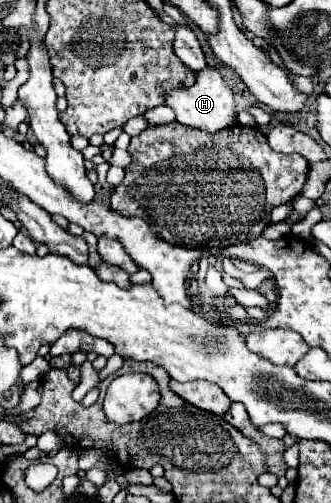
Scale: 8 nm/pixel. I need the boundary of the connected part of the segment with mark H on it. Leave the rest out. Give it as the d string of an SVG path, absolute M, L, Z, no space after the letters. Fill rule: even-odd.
M205 68L197 74L197 82L189 88L177 88L177 90L169 90L165 94L165 104L169 108L173 108L175 112L175 120L183 126L191 126L191 128L199 128L199 130L207 130L207 132L219 132L223 128L229 128L237 122L237 114L235 114L235 96L233 90L229 88L229 84L221 78L219 70L215 68Z

